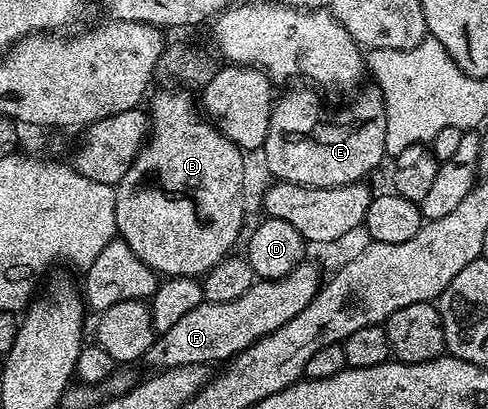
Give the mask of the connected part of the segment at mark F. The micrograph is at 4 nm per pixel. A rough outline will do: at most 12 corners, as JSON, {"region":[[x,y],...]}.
{"region":[[303,262],[235,302],[189,311],[145,351],[153,370],[232,360],[323,286]]}

